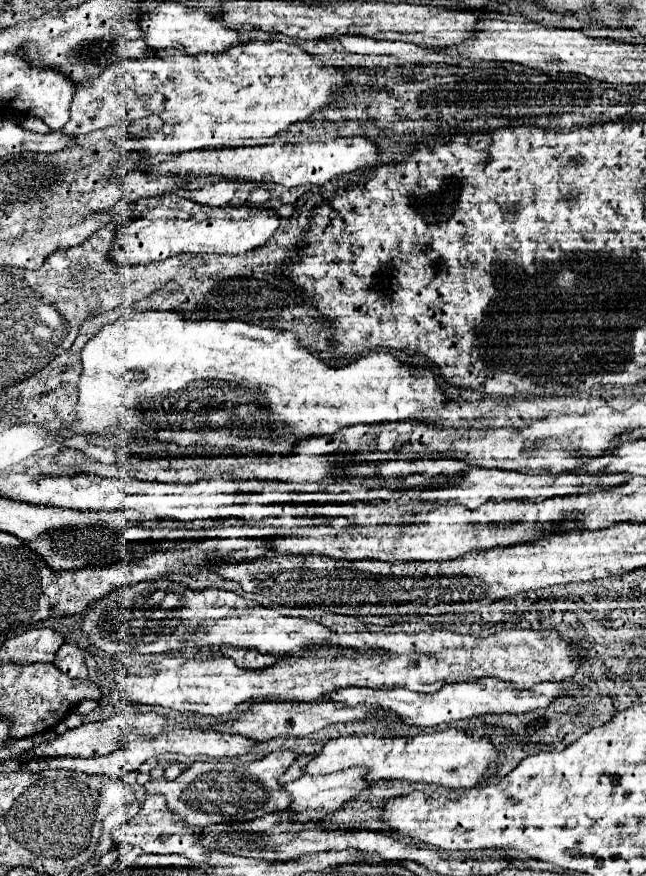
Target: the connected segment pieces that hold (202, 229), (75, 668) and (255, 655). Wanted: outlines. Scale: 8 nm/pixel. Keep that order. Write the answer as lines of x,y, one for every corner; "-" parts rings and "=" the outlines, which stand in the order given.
175,194
141,198
135,204
119,202
113,210
117,238
111,250
111,260
121,266
161,262
179,254
243,254
269,242
281,224
281,216
271,208
249,206
205,206
=
63,644
57,652
57,658
55,658
55,666
67,674
69,678
87,678
87,666
85,666
85,660
83,660
83,652
73,646
73,644
=
231,648
231,650
233,650
233,654
227,654
227,656
231,656
237,666
247,668
247,670
261,670
261,668
269,668
279,662
277,656
261,654
255,648

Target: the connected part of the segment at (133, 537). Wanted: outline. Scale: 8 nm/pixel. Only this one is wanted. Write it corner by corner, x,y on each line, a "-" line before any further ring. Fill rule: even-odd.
139,523
127,524
122,531
121,537
123,540
131,540
131,542
144,542
148,540
141,540
144,538
145,533
151,528
141,527
-
127,529
127,531
126,531

